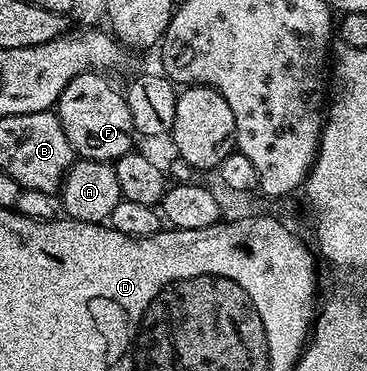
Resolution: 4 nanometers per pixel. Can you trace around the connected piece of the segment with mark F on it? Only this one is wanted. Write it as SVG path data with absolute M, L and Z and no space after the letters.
M91 70L73 78L57 98L55 114L63 125L63 133L67 133L67 141L80 158L108 163L134 150L135 132L124 94L117 92L101 75L104 74Z

